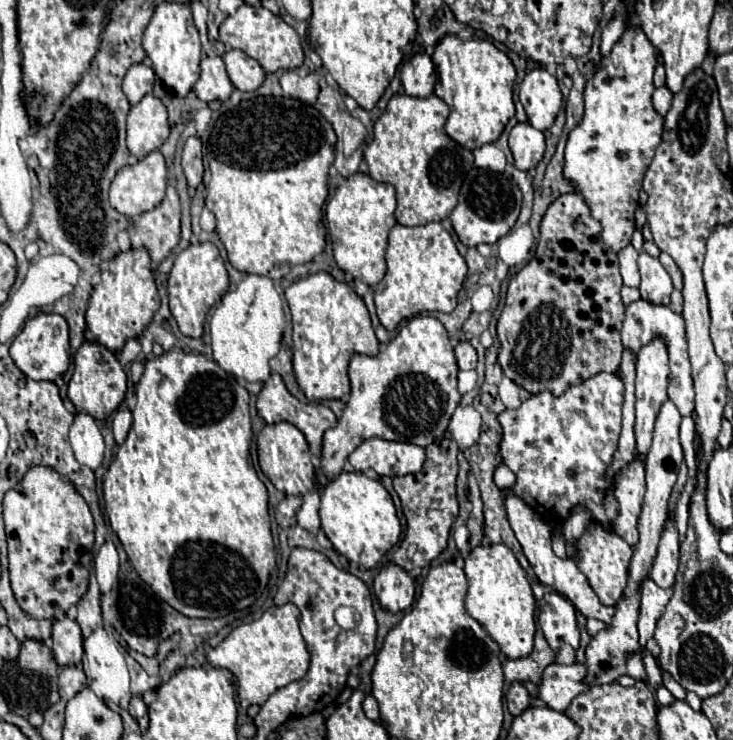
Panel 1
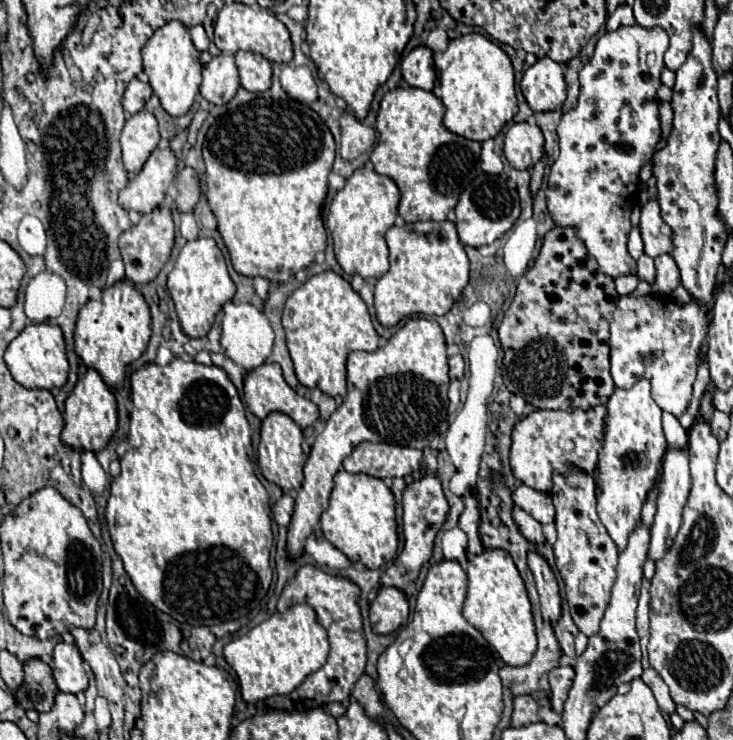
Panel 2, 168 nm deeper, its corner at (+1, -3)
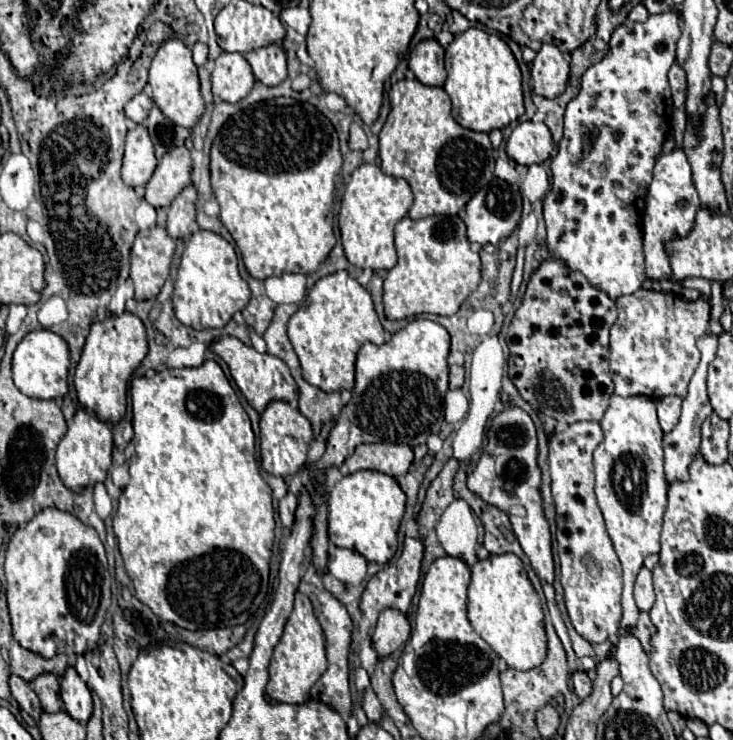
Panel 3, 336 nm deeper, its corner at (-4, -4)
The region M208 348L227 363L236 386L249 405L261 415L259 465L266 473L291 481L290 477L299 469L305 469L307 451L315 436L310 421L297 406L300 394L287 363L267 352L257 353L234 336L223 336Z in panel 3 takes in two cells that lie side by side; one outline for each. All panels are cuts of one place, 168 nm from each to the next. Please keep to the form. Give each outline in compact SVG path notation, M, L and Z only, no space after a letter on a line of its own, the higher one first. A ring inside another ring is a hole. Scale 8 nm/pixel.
M223 336L208 345L208 348L220 355L227 363L236 386L257 413L262 414L267 405L273 401L285 401L291 405L298 404L300 398L298 386L285 361L269 355L267 352L257 353L253 347L245 345L234 336Z
M273 401L267 405L263 411L260 421L261 443L260 443L260 460L259 465L263 467L266 473L276 477L283 477L287 481L291 481L299 469L305 469L307 461L307 451L309 445L315 438L312 425L308 421L297 405L291 405L285 401Z

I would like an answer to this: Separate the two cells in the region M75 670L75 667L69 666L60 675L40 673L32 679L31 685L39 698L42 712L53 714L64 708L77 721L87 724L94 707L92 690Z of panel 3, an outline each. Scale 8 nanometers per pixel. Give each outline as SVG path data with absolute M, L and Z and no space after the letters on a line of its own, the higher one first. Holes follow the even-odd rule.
M69 666L59 675L60 696L65 711L77 721L87 724L94 707L92 690L75 670L75 667Z
M40 673L36 679L32 679L33 691L39 698L42 712L57 713L64 708L60 696L59 675L54 673Z

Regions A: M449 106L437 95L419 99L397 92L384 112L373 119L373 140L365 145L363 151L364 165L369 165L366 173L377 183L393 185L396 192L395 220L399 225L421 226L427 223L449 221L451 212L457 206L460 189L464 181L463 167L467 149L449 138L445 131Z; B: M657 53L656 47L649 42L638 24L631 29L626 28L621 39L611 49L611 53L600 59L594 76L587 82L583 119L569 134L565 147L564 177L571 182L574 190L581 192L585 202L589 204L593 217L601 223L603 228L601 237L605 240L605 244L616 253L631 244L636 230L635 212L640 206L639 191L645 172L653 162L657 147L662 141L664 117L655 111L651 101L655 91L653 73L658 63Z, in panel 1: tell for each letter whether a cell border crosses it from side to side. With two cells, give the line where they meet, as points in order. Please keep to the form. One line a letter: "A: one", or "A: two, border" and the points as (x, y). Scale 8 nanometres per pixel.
A: one
B: one

